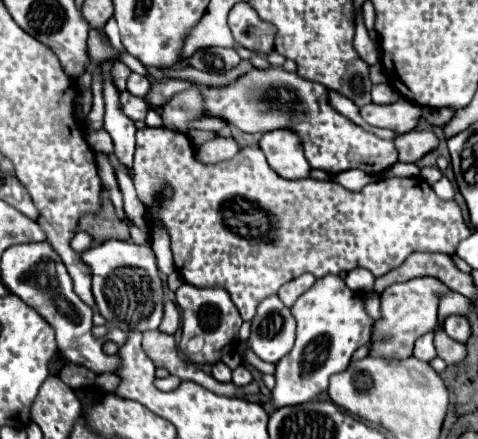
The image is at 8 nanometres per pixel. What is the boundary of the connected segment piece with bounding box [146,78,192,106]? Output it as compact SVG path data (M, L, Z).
M164 78L164 80L152 84L152 90L148 92L146 102L148 102L150 106L162 106L162 104L166 104L166 100L168 100L170 96L174 96L176 92L182 92L182 90L186 90L186 88L190 88L190 86L192 86L192 82L186 82L186 80Z

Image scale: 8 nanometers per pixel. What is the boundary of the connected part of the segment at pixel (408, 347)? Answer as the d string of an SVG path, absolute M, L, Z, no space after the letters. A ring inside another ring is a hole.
M418 276L400 284L388 286L380 294L380 318L372 326L370 338L370 354L372 358L386 360L406 360L412 356L414 342L426 332L436 330L436 310L440 296L448 294L450 288L432 276Z

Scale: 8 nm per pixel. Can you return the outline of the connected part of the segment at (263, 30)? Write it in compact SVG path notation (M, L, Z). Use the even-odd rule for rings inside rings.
M246 2L234 4L234 8L228 14L228 26L232 30L234 40L258 54L270 54L274 46L276 26L270 22L264 22L254 8L250 8Z

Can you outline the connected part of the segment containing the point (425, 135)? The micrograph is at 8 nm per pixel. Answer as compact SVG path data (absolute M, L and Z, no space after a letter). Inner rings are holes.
M410 130L410 132L404 132L404 134L398 134L394 138L394 146L400 154L400 162L418 162L426 152L434 150L438 146L438 138L424 130L424 132L418 132L418 130Z

